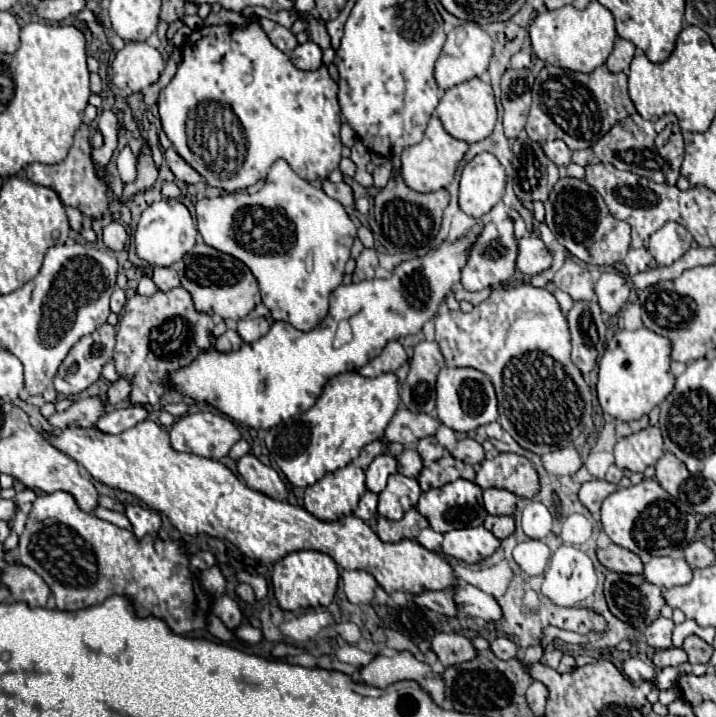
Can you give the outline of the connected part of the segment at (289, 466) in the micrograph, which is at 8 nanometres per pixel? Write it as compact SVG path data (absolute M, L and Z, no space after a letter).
M344 372L332 376L310 410L268 430L268 456L292 486L312 486L322 476L356 460L366 444L378 440L396 412L396 406L398 380L394 374L364 378L358 372Z

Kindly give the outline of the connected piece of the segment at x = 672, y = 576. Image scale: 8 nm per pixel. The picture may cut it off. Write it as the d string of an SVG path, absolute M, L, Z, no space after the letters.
M658 556L644 564L644 578L650 584L672 588L680 584L688 584L692 580L692 570L684 562L684 558L670 558L670 556Z

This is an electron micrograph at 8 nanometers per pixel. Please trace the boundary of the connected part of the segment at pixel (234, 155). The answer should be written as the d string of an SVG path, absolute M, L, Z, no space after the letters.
M252 22L250 26L246 28L232 28L232 26L210 26L210 28L200 28L200 30L194 30L190 34L190 38L186 40L186 44L182 46L182 62L176 70L176 76L170 80L170 84L160 92L160 98L158 98L158 110L160 110L160 120L162 120L162 128L164 132L168 134L168 138L172 140L176 152L210 184L210 186L216 186L216 188L222 188L226 192L236 192L236 190L244 190L252 184L256 184L258 180L266 178L266 172L268 168L276 162L276 160L286 160L290 164L290 168L304 180L308 182L314 182L314 180L326 180L328 174L332 170L338 168L340 164L340 150L342 150L342 142L340 142L340 104L338 104L338 98L336 98L336 92L338 92L338 86L336 82L330 78L328 74L328 68L326 66L320 66L318 70L314 72L304 72L304 70L298 70L290 58L276 50L276 46L272 46L272 42L268 40L268 36L264 34L262 26L258 22Z

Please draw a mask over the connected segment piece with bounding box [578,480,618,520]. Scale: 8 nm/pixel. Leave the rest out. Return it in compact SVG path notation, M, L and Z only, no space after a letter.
M590 480L590 482L584 482L578 496L580 496L580 502L590 510L590 514L594 516L594 520L600 518L600 506L604 502L604 498L608 494L612 494L618 486L616 484L610 484L606 480Z

